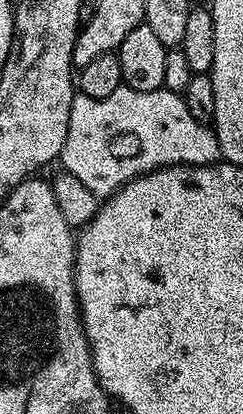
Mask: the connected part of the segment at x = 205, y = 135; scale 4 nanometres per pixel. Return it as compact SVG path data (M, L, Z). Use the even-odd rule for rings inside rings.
M121 84L106 99L89 99L89 95L76 92L69 111L65 147L59 152L58 160L63 161L62 168L73 175L73 179L85 183L95 197L106 199L122 185L154 169L164 169L170 165L213 165L220 157L219 140L214 128L193 119L193 111L189 111L180 94L164 88L133 91L128 85Z

